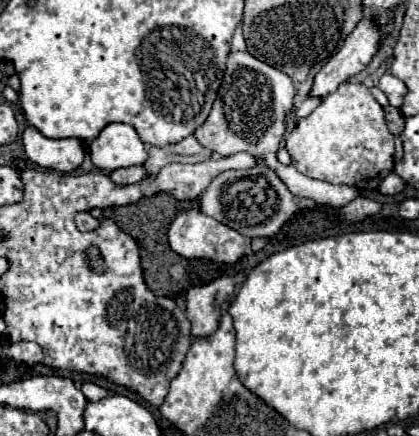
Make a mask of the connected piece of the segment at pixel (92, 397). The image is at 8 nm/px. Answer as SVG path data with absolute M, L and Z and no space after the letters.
M85 382L81 386L81 390L83 390L83 394L85 394L85 398L89 402L97 402L97 400L101 400L101 398L107 396L107 390L101 388L101 386L97 386L97 384L93 384L93 382Z

